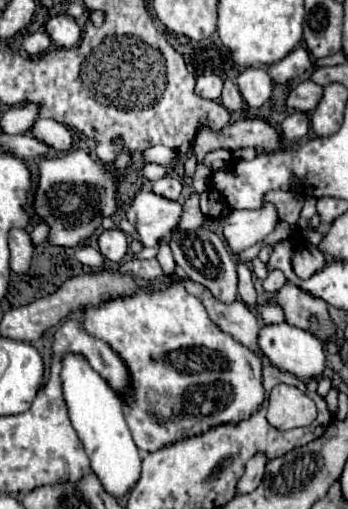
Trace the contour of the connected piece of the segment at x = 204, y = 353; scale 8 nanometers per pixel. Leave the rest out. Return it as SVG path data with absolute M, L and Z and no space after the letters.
M172 284L162 292L138 290L130 298L118 298L100 308L90 308L84 312L82 326L92 336L108 342L132 374L132 392L130 398L122 398L122 408L132 438L142 452L156 452L162 446L202 434L218 424L246 420L264 402L262 360L258 354L236 342L230 334L218 330L200 300L190 296L180 284Z

